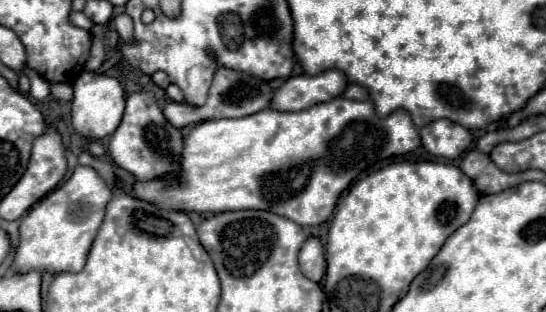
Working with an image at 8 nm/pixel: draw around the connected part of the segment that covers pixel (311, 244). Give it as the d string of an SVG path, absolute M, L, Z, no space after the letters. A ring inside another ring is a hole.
M308 237L304 241L304 247L300 249L300 255L298 255L298 263L300 263L302 273L308 279L318 283L324 277L326 259L324 259L324 247L318 237Z

